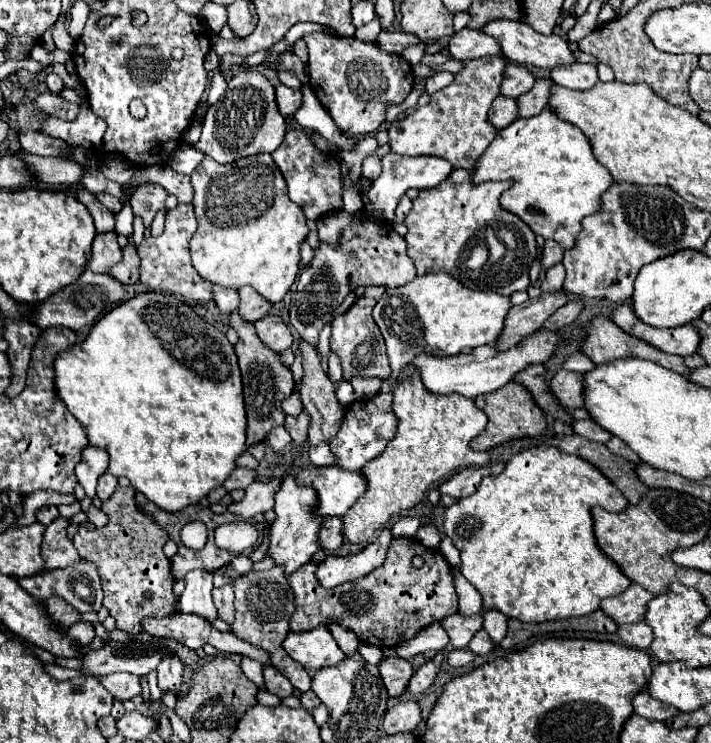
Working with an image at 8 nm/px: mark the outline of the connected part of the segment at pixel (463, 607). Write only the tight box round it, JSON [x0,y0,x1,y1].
[453,567,483,616]

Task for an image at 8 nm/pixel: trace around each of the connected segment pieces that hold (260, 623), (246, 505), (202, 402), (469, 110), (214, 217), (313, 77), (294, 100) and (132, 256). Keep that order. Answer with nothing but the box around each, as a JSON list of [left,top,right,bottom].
[[231,565,311,691],[227,477,279,519],[55,293,247,513],[389,55,507,171],[189,153,309,303],[303,33,413,137],[275,85,302,117],[109,243,141,285]]

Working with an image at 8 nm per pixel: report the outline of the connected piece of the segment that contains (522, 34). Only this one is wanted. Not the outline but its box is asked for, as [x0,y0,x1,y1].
[485,19,577,71]

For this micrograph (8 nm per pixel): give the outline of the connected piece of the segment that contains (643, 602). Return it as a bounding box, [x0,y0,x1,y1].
[601,583,655,625]

